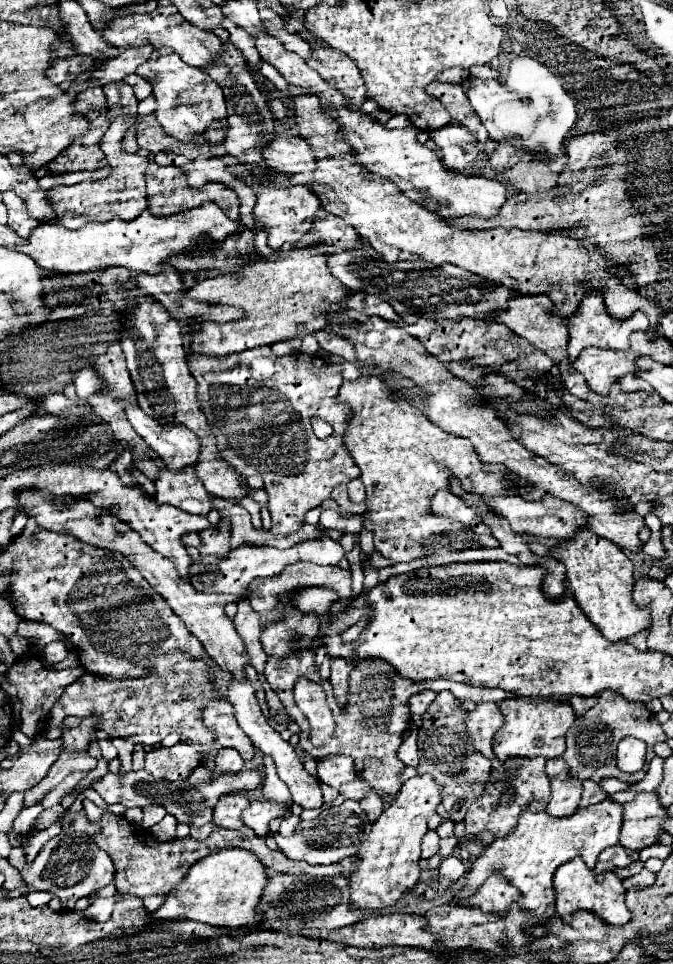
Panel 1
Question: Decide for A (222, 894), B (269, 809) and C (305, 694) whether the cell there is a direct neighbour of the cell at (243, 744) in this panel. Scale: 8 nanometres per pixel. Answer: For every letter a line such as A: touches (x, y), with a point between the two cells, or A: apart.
A: apart
B: apart
C: apart

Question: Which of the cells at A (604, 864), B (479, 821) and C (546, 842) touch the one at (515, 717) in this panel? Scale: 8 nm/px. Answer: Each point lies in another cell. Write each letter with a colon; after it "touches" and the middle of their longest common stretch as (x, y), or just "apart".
A: apart
B: touches (520, 756)
C: apart

